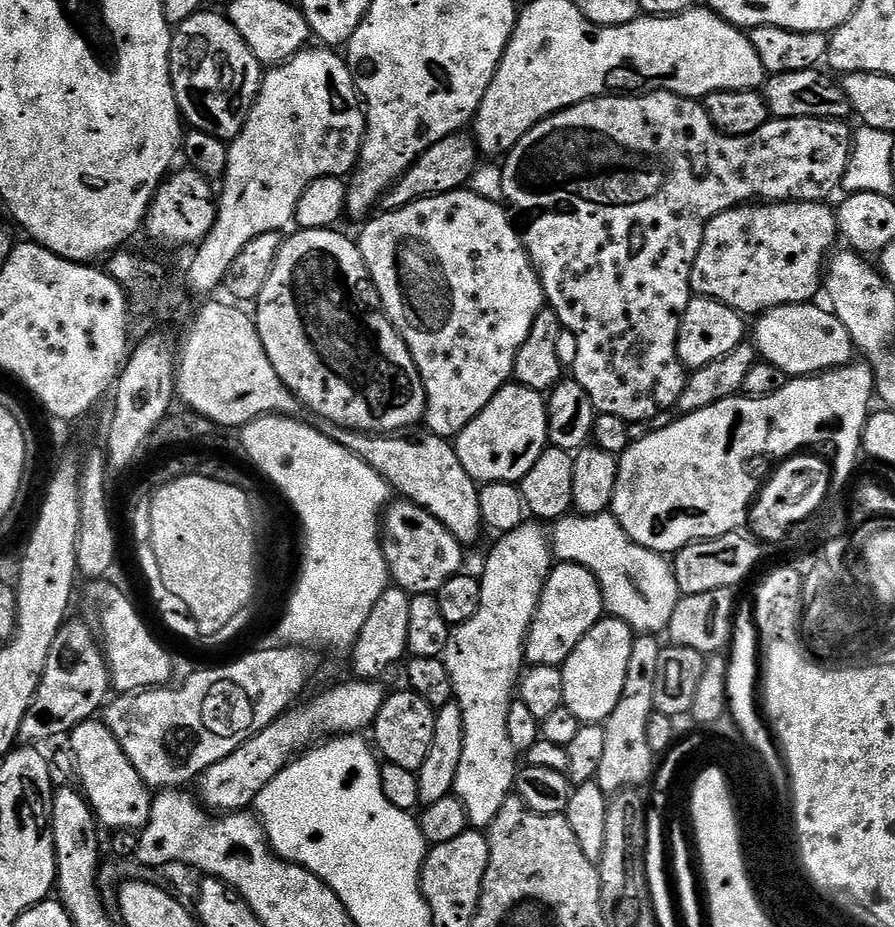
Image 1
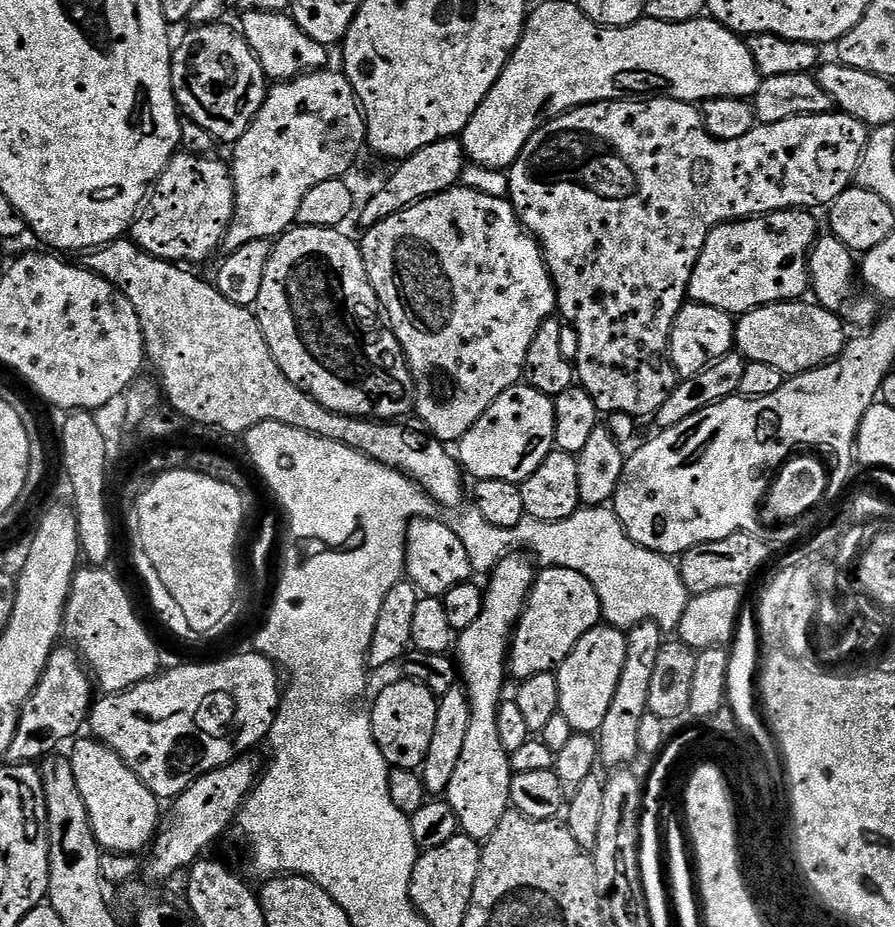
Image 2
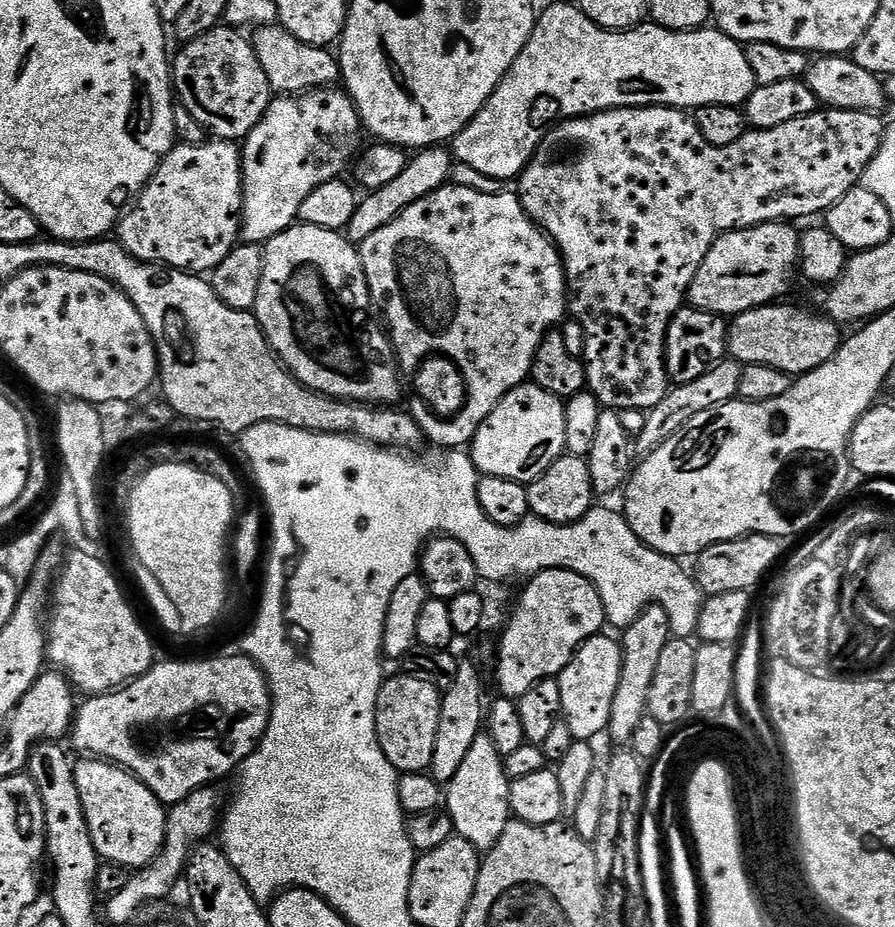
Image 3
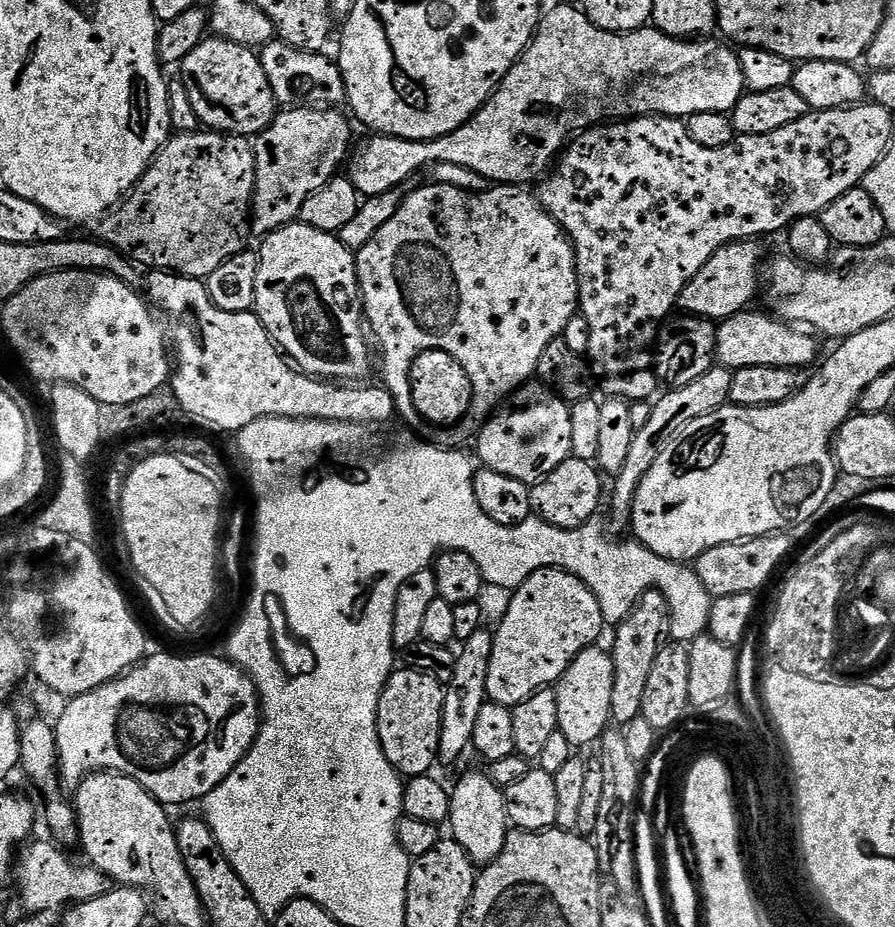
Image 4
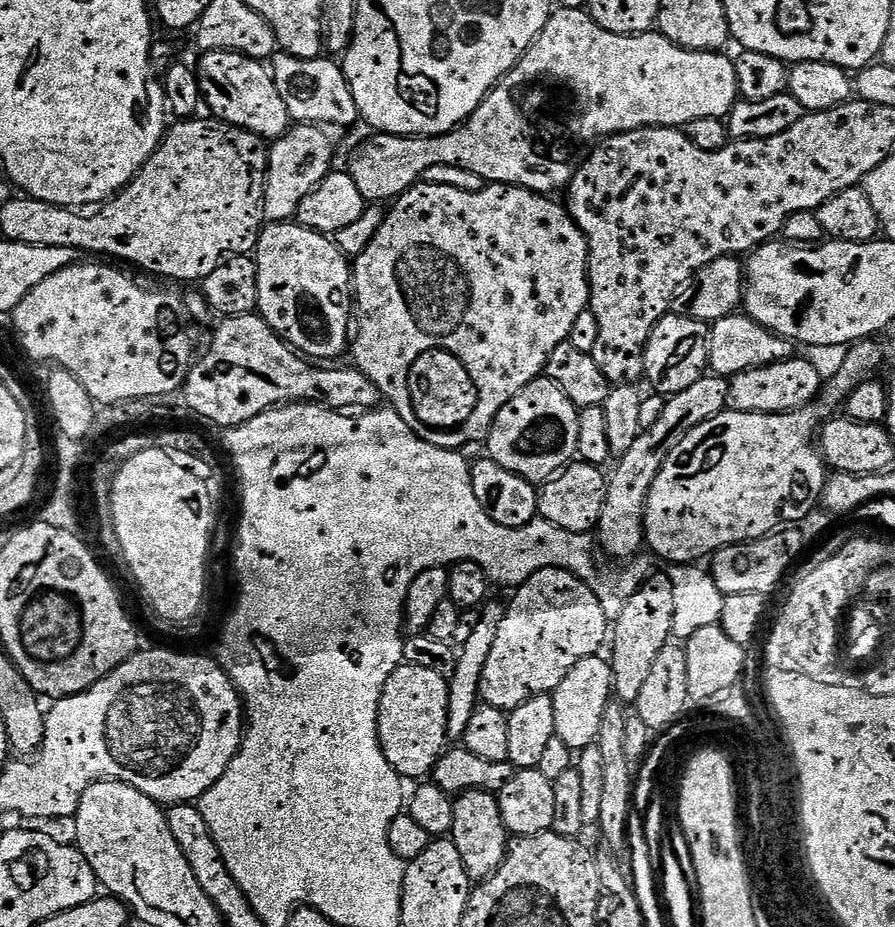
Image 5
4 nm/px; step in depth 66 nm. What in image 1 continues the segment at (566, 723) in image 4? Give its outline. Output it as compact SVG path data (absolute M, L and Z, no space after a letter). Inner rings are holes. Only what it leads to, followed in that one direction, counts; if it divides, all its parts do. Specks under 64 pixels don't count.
M608 616L595 626L574 646L574 654L566 658L560 668L564 707L580 720L581 725L603 725L614 714L618 698L622 698L622 686L626 686L626 666L630 666L630 650L634 633L632 627L618 618Z

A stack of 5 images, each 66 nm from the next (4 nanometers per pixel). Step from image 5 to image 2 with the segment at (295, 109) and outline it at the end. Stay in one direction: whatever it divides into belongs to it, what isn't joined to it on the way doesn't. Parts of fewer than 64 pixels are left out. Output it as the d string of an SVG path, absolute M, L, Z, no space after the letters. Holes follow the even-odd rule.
M253 12L243 13L245 16L238 23L239 31L244 41L250 46L252 53L258 58L265 77L272 82L287 82L295 80L305 72L319 72L327 69L329 49L323 44L314 42L292 19L283 12Z

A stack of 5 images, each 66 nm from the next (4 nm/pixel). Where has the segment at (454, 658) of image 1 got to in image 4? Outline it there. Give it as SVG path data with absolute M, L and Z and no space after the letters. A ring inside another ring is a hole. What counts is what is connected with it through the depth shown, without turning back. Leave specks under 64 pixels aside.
M487 771L468 772L457 782L456 788L454 784L451 793L447 823L447 827L452 828L451 839L458 841L462 850L466 850L473 865L483 866L494 862L498 854L502 854L502 846L510 831L505 789L497 784Z

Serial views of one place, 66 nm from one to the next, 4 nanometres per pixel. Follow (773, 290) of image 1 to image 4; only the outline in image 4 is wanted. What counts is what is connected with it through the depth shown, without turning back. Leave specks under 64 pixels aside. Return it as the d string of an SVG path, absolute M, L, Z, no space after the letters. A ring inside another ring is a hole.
M739 240L733 244L722 246L694 274L680 295L679 307L689 316L707 318L713 322L719 322L730 318L734 314L745 311L748 304L756 296L756 291L762 288L762 268L760 263L764 260L764 252L759 248L756 240Z

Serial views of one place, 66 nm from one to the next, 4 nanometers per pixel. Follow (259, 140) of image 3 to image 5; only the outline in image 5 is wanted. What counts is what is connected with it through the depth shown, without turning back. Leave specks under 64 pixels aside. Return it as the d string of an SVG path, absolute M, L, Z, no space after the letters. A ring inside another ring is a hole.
M297 123L268 148L268 185L264 188L264 214L272 222L288 222L298 206L333 171L332 140L323 127Z

